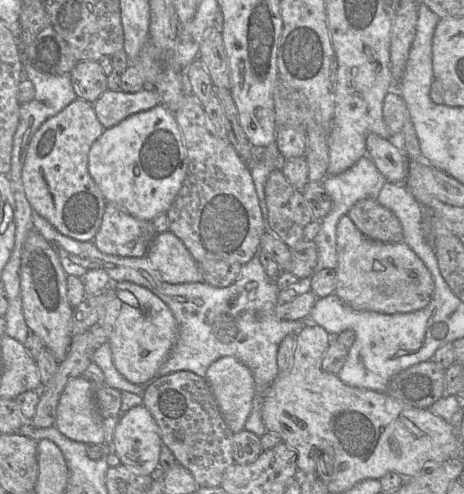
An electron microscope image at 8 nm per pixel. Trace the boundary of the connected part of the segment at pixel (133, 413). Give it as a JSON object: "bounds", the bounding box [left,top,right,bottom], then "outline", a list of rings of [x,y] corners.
{"bounds":[113,405,161,475],"outline":[[[144,405],[121,415],[114,430],[113,448],[122,465],[139,475],[154,475],[161,446],[159,427]]]}

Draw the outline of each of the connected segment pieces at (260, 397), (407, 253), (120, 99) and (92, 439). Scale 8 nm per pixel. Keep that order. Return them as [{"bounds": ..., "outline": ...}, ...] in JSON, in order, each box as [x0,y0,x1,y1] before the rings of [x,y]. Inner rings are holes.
[{"bounds":[31,210,317,437],"outline":[[[33,210],[31,215],[34,229],[55,250],[67,275],[80,278],[89,270],[102,269],[111,282],[126,281],[143,286],[170,308],[178,333],[170,353],[158,369],[157,377],[178,371],[191,371],[205,377],[210,364],[224,356],[232,356],[246,365],[254,377],[255,393],[244,429],[258,437],[267,432],[262,421],[262,407],[270,386],[279,375],[279,344],[287,335],[296,335],[305,326],[317,324],[310,315],[294,321],[281,320],[275,316],[279,289],[275,279],[269,278],[265,273],[257,255],[241,266],[237,279],[227,287],[214,287],[206,282],[170,284],[159,278],[146,256],[120,257],[104,254],[92,241],[77,241],[61,234],[36,211]],[[256,312],[263,312],[260,320],[255,319]]]},{"bounds":[334,215,434,313],"outline":[[[344,215],[336,228],[338,266],[334,293],[357,311],[409,313],[426,307],[434,292],[431,273],[406,243],[375,242],[365,237]]]},{"bounds":[94,87,160,128],"outline":[[[145,87],[135,93],[106,90],[94,103],[96,116],[104,127],[111,128],[132,114],[149,110],[160,103],[153,87]]]},{"bounds":[54,376,105,443],"outline":[[[79,376],[66,384],[57,406],[54,427],[76,442],[104,443],[105,432],[92,382]]]}]

